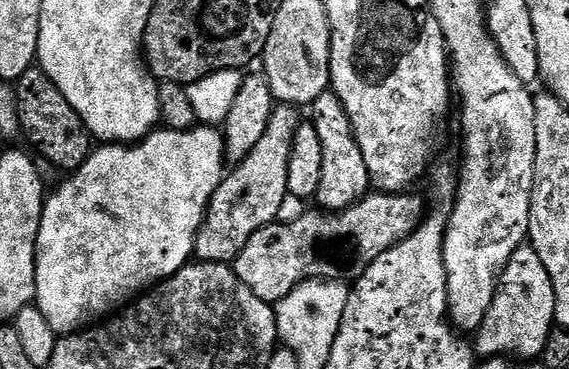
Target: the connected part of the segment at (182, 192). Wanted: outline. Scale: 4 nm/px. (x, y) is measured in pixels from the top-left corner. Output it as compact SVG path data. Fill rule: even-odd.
M196 127L194 129L156 128L147 134L142 141L134 143L103 143L98 146L81 163L79 169L70 174L68 181L63 181L55 189L55 194L48 196L43 203L41 227L37 235L37 251L35 252L35 301L41 315L49 319L49 327L57 335L77 333L88 328L92 323L114 314L135 300L144 291L156 286L166 277L172 277L178 269L192 260L195 251L195 236L201 227L207 204L225 176L225 158L223 156L223 135L215 127Z

